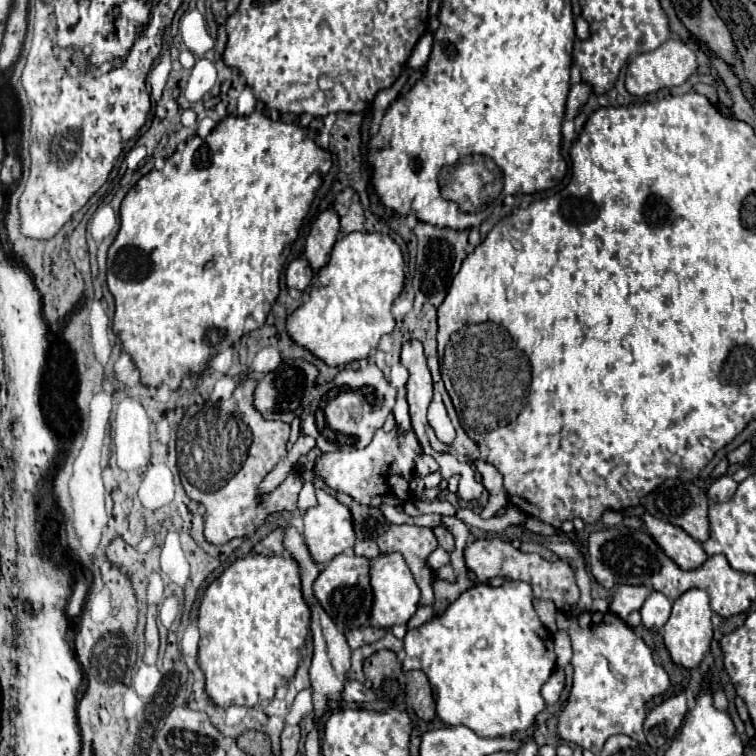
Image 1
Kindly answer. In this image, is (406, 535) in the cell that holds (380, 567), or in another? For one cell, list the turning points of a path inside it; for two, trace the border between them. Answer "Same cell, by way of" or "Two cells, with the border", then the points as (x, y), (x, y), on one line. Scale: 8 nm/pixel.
Two cells, with the border (382, 553), (400, 552), (403, 555), (405, 562), (407, 562), (415, 577), (416, 583), (419, 585), (421, 591), (420, 605)

